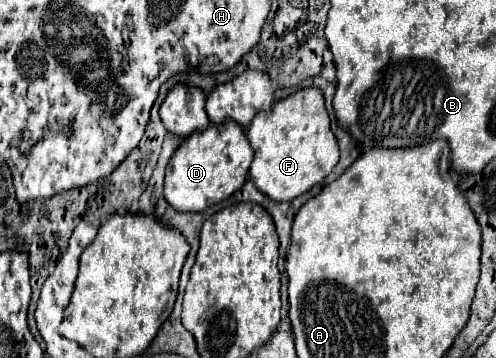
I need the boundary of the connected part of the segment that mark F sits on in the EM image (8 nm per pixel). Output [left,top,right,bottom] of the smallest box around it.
[247,89,339,201]

